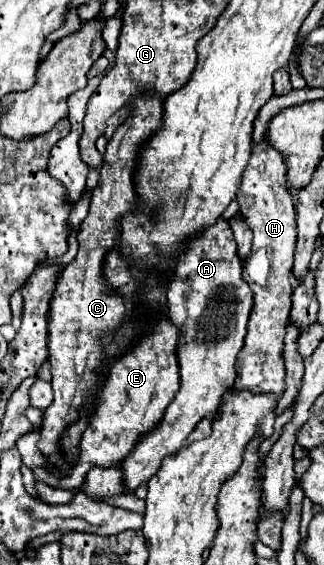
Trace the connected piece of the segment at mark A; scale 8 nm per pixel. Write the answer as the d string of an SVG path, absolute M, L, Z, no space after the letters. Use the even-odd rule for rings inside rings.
M219 219L213 227L191 239L187 251L179 255L177 275L169 285L169 319L181 331L177 341L177 361L181 387L175 399L169 403L163 421L145 435L123 461L125 467L125 493L149 481L161 467L163 459L185 445L187 435L195 425L215 415L223 393L233 385L237 371L235 361L245 341L247 319L253 307L253 295L249 285L241 277L241 259L237 255L237 243L229 221Z

